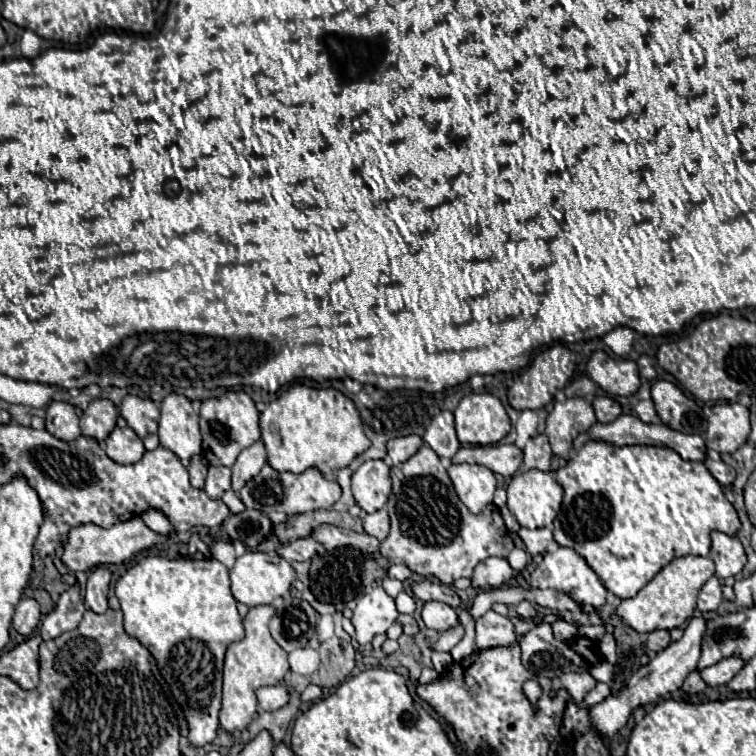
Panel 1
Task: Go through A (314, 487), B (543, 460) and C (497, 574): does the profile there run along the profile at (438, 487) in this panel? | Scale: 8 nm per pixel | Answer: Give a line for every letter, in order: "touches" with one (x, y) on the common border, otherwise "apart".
A: apart
B: apart
C: touches (484, 560)

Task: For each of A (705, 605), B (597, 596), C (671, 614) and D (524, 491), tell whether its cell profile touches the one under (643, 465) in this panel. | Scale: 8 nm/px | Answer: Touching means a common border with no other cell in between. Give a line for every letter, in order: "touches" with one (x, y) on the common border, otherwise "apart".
A: apart
B: touches (589, 566)
C: touches (661, 569)
D: touches (562, 498)

